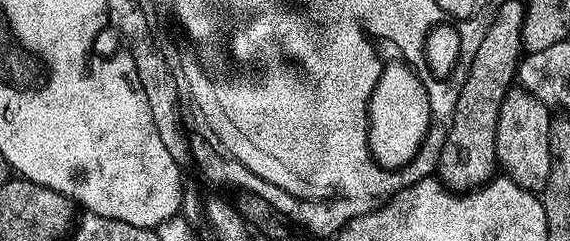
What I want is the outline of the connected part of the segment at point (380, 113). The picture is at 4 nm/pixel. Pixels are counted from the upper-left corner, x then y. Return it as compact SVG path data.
M404 47L386 49L380 75L377 75L371 86L365 103L368 113L365 119L366 143L372 143L378 165L404 171L412 169L410 163L424 143L422 133L433 133L436 130L436 127L426 127L428 115L436 115L436 109L428 107L428 101L432 101L432 89L416 71L410 69L410 59L404 55Z

